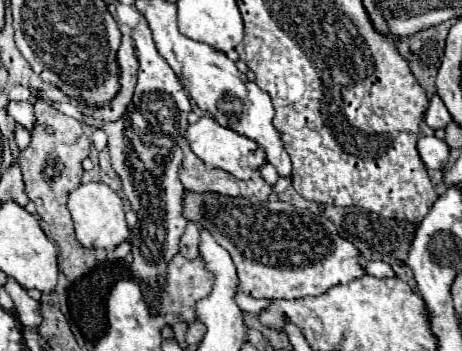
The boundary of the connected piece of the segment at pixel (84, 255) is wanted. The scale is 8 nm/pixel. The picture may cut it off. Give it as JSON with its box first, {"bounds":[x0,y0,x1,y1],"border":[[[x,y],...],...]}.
{"bounds":[18,101,106,281],"border":[[[44,101],[34,103],[34,115],[36,115],[36,125],[32,129],[32,141],[24,151],[20,151],[18,163],[24,175],[26,193],[30,201],[34,201],[40,219],[50,227],[50,239],[58,245],[60,255],[70,263],[70,271],[74,277],[68,279],[74,281],[82,277],[86,271],[90,271],[96,263],[102,263],[106,259],[104,249],[86,249],[84,245],[80,245],[80,241],[74,235],[74,223],[70,211],[66,209],[68,193],[80,185],[84,173],[82,161],[90,153],[90,141],[84,135],[78,119],[56,111],[52,105]]]}

